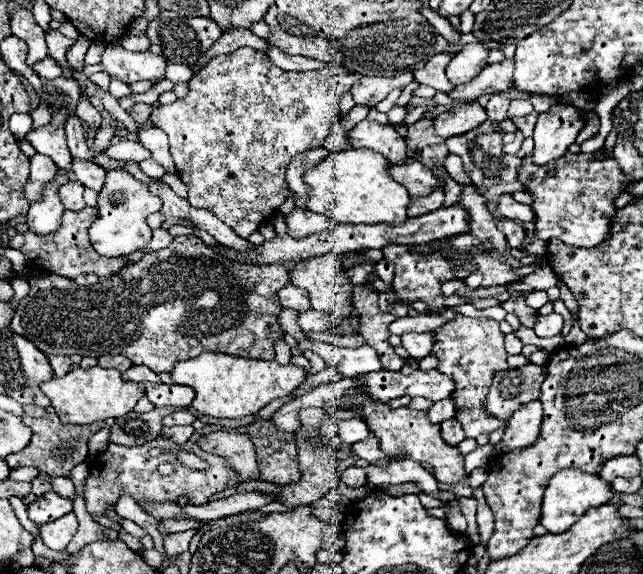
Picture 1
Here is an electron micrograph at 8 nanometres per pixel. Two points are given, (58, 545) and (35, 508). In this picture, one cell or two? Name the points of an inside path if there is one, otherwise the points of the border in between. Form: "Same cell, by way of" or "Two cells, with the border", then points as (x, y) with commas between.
Two cells, with the border (40, 526), (55, 521), (55, 519), (60, 519), (63, 515), (68, 515), (71, 511), (74, 511)

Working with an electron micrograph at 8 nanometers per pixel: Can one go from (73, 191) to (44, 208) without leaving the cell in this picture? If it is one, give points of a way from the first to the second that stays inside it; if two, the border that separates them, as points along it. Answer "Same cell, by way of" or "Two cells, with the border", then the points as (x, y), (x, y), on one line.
Two cells, with the border (66, 210), (63, 203), (61, 203), (61, 198), (59, 197), (59, 189), (63, 185), (66, 185), (72, 178)

